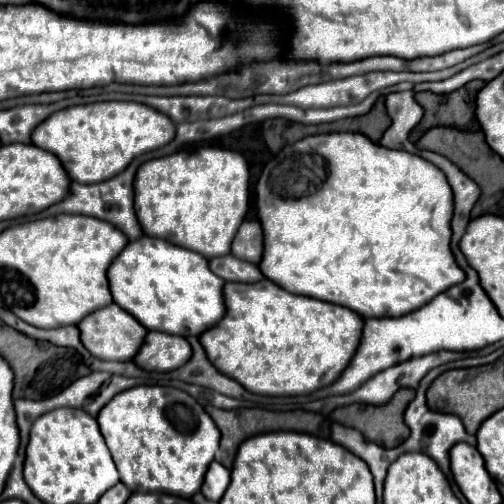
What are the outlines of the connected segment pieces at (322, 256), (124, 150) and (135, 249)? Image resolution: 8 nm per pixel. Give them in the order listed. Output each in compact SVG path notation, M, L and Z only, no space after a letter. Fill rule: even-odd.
M334 132L334 134L320 134L320 136L308 136L302 138L290 146L284 146L262 170L258 182L256 182L256 210L258 220L262 224L264 232L264 256L258 264L262 274L270 278L280 288L292 292L292 294L304 294L312 296L324 302L346 306L362 318L372 316L404 316L408 312L414 312L416 308L428 304L432 296L438 296L444 292L444 288L450 288L452 284L460 284L464 280L464 272L458 268L454 254L450 250L450 236L448 232L448 216L452 216L452 192L448 188L448 182L444 180L444 174L438 168L432 168L428 160L408 154L404 150L390 150L380 144L370 142L364 134L352 134L352 132Z
M94 102L70 106L48 116L34 128L32 144L54 154L62 162L70 180L84 180L80 184L96 184L120 174L138 154L166 146L174 134L176 124L146 104Z
M140 236L128 242L108 268L112 302L132 314L146 330L200 336L224 316L224 282L208 272L208 260L162 238Z

